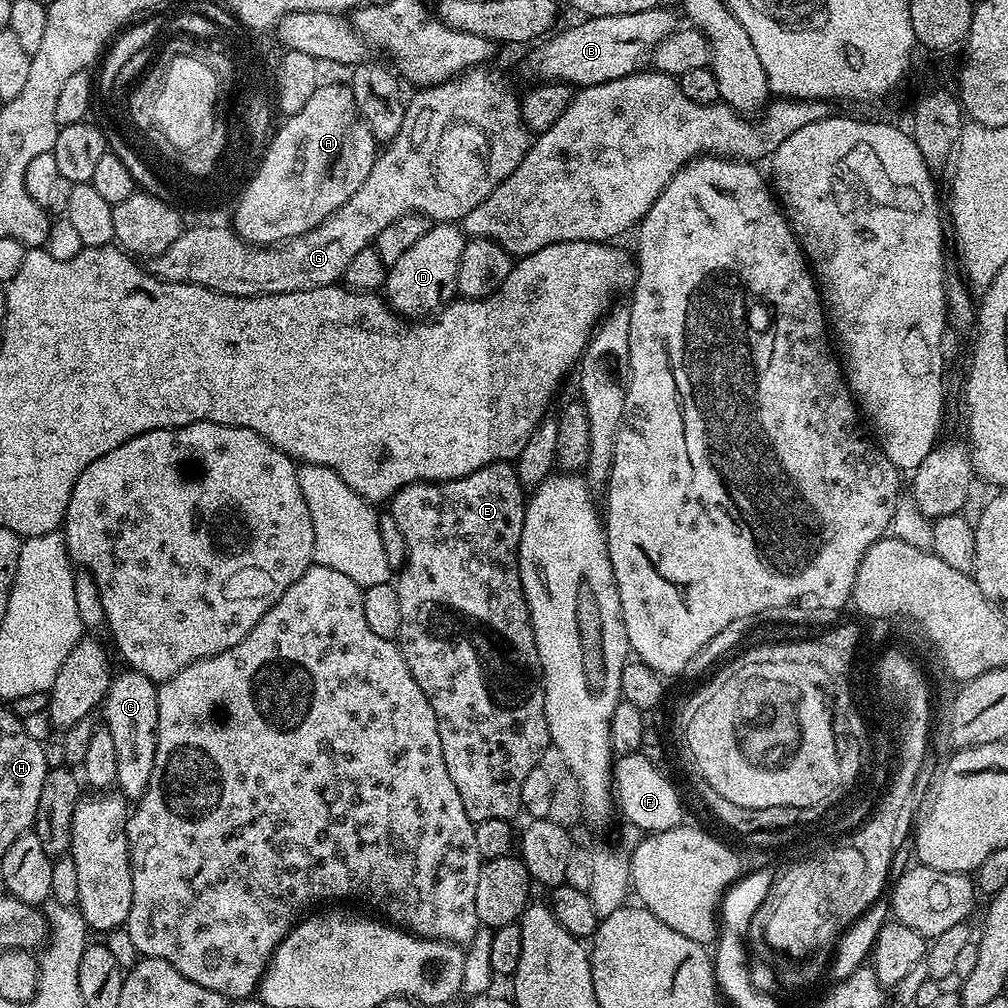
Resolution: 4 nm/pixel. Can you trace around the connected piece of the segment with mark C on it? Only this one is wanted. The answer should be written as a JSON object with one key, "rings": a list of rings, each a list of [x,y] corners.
{"rings":[[[123,671],[111,677],[108,692],[102,701],[103,723],[110,730],[110,738],[114,738],[114,755],[118,758],[115,787],[119,795],[135,802],[146,790],[150,770],[154,766],[158,726],[157,685],[141,672]]]}

